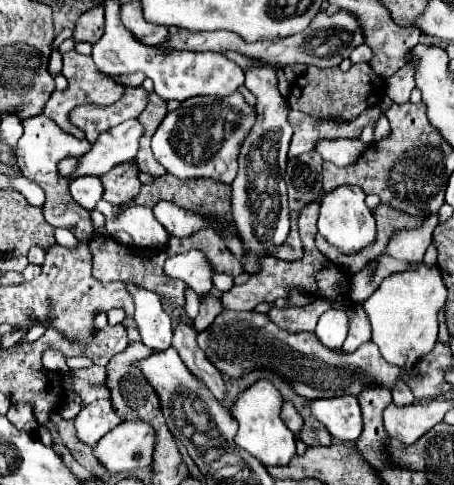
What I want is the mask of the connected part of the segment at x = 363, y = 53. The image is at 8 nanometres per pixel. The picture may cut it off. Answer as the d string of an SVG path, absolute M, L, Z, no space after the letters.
M363 44L363 46L357 46L353 52L351 52L351 62L355 64L355 62L371 62L371 58L373 58L373 50L367 46L367 44Z

